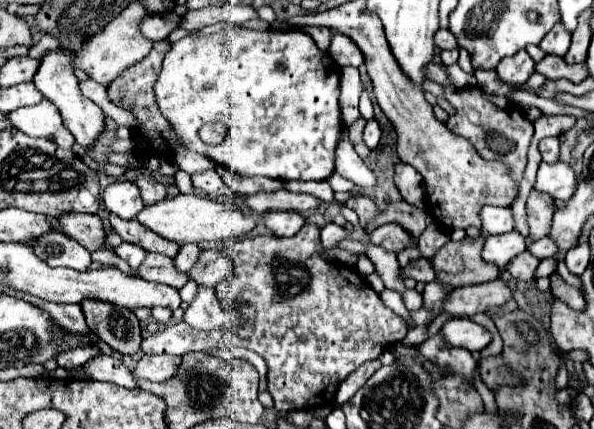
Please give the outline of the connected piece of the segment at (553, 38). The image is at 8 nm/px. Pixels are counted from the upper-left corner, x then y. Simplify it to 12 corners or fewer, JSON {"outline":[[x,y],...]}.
{"outline":[[557,24],[539,48],[545,54],[563,56],[571,34]]}

